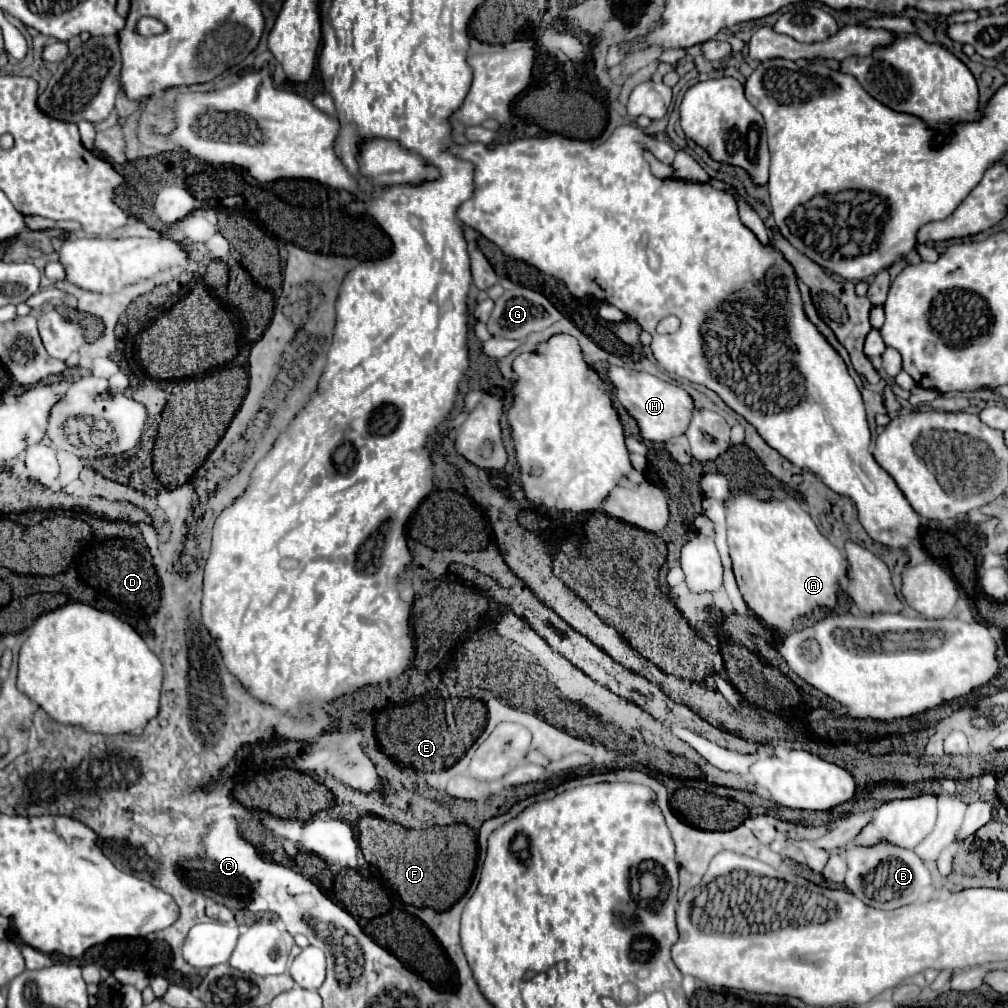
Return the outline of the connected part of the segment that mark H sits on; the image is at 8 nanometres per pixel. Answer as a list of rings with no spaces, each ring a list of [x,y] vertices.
[[[616,365],[608,367],[606,375],[608,375],[608,385],[612,387],[612,395],[628,411],[628,415],[638,423],[640,437],[644,441],[660,443],[664,439],[682,435],[686,431],[694,403],[680,385],[662,381],[646,371],[632,371]]]

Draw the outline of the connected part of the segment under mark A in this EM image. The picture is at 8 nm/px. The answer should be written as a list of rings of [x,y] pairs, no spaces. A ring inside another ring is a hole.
[[[730,489],[724,509],[734,575],[738,581],[738,589],[750,611],[754,611],[760,619],[764,619],[768,625],[776,629],[790,629],[794,619],[810,613],[814,607],[832,609],[836,605],[836,581],[844,581],[848,563],[844,555],[818,531],[812,517],[802,509],[802,505],[796,499],[758,499],[752,491]]]

